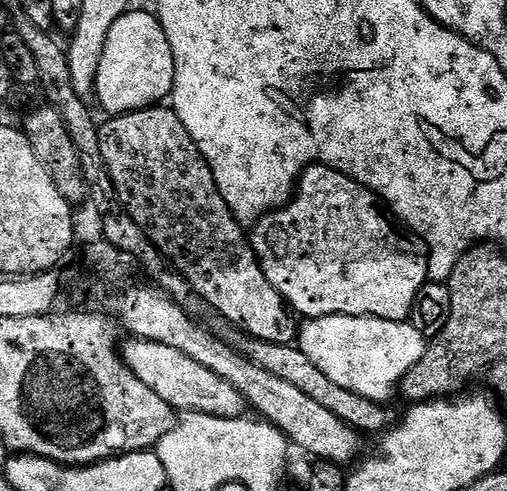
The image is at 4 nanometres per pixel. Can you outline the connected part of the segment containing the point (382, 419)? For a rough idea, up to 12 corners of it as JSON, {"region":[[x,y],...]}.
{"region":[[241,335],[248,360],[291,382],[356,431],[399,411],[338,386],[298,346]]}

